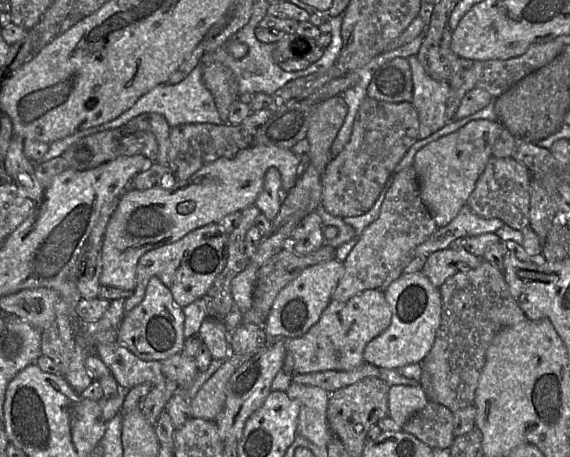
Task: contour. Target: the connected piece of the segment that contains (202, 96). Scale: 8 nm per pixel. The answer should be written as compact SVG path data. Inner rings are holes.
M200 62L184 80L176 84L157 85L149 92L141 96L130 109L122 113L116 119L98 126L77 131L72 135L50 143L48 151L37 164L61 156L68 147L84 137L104 130L116 129L120 126L124 126L132 118L143 113L157 113L162 115L171 128L184 124L224 124L223 120L220 118L211 92L204 86L202 82L202 67Z

